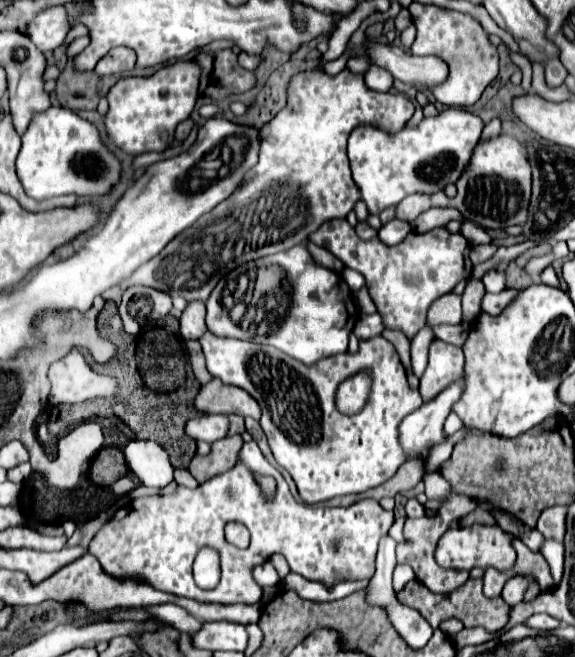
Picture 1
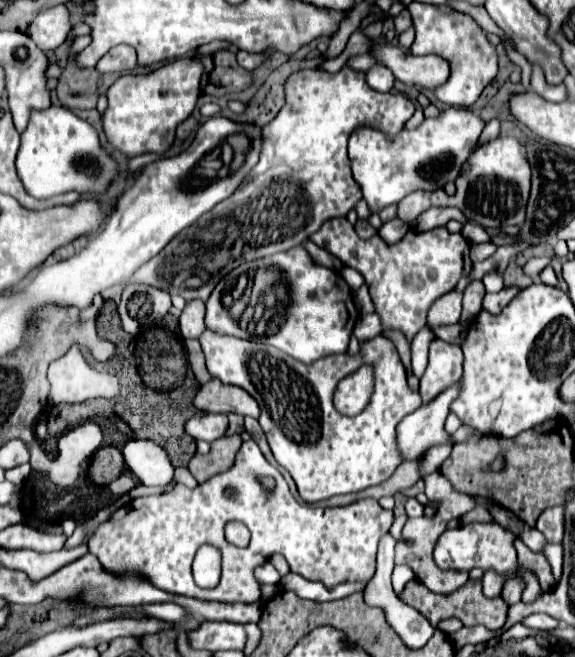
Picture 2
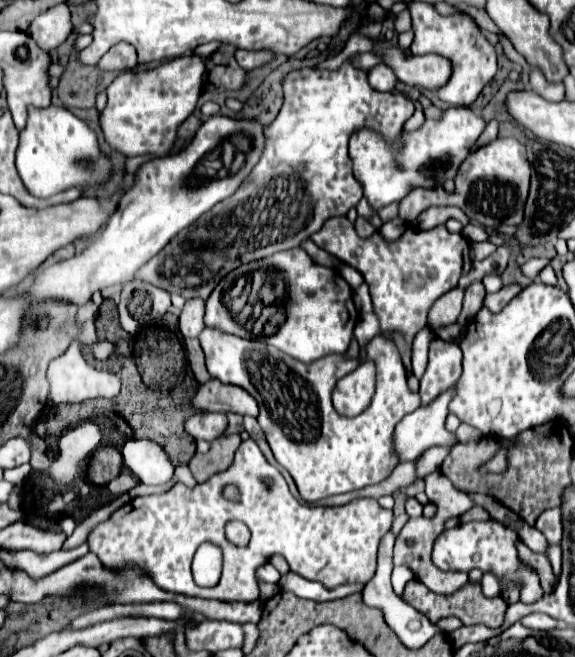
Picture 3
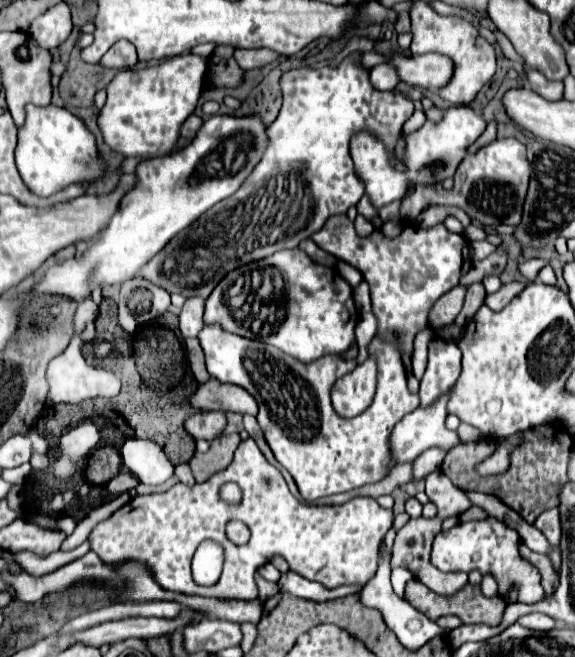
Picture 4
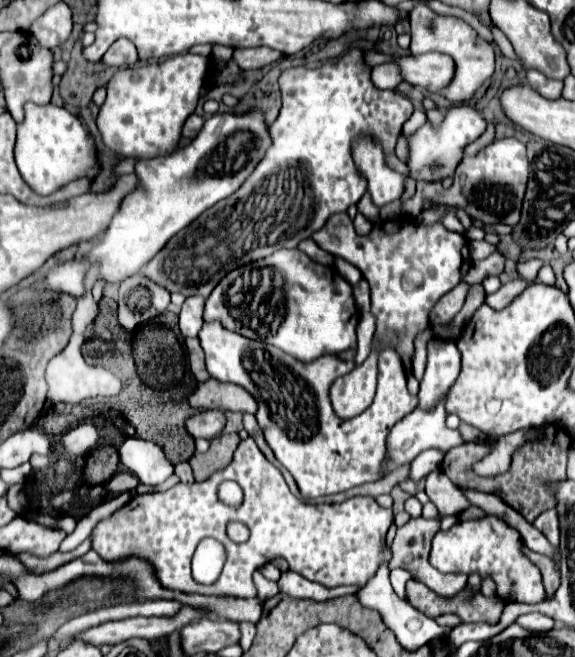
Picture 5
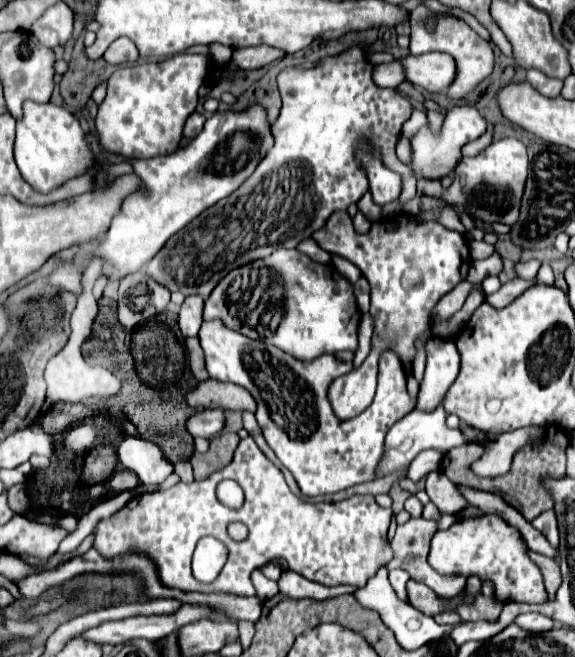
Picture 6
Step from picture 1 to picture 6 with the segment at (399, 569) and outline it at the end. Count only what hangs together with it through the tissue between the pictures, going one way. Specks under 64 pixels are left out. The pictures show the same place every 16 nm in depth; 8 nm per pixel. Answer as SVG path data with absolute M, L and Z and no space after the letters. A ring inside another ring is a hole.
M392 570L392 572L388 574L388 580L390 580L394 592L400 596L400 600L408 602L408 594L406 594L406 582L410 580L408 572L404 572L404 570Z

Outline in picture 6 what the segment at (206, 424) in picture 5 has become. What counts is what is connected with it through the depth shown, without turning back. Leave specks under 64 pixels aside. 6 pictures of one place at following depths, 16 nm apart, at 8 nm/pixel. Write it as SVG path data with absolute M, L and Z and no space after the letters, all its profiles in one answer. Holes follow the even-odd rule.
M208 408L202 412L196 412L188 418L188 432L192 436L212 438L224 428L224 410L222 408Z

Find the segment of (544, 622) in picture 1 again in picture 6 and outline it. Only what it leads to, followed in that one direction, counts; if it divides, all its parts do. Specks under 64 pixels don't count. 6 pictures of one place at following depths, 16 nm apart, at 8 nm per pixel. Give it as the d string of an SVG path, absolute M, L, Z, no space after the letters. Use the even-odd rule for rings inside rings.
M520 614L514 624L518 624L522 630L528 632L546 632L554 626L554 622L542 614Z

